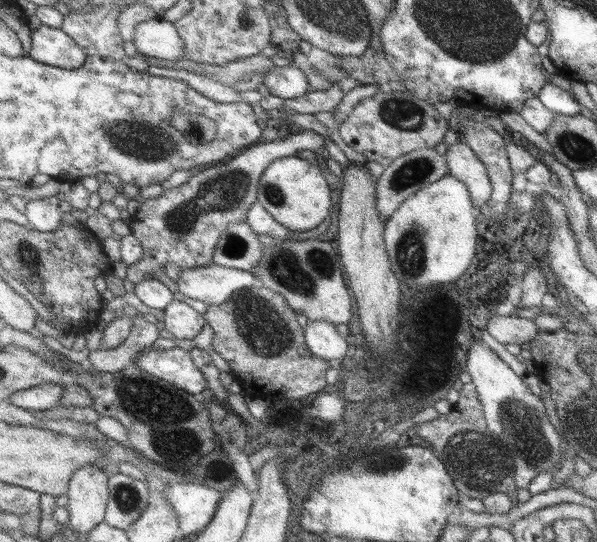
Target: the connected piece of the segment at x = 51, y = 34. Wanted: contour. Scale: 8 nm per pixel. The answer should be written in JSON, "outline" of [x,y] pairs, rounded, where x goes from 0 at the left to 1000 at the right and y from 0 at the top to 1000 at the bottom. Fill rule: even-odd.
{"outline":[[[69,46],[57,57],[59,74],[50,103],[75,120],[102,127],[134,127],[144,122],[149,101],[142,90],[106,54]]]}

